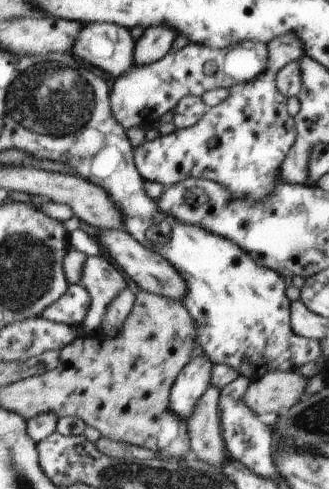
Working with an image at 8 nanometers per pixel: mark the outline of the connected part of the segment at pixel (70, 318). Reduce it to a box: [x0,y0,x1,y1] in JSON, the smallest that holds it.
[41,284,91,327]

